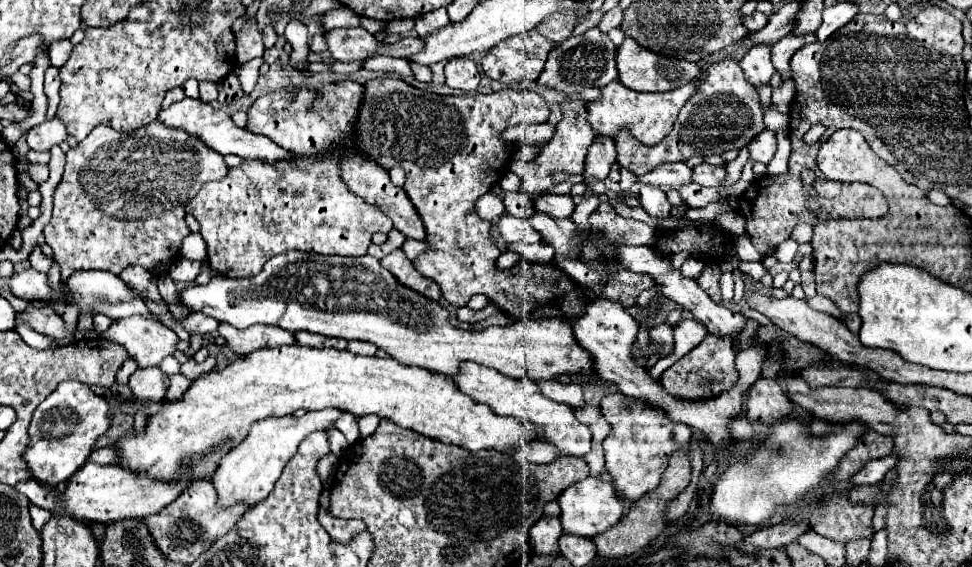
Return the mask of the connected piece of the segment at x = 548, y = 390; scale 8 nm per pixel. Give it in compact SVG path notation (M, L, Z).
M549 380L549 382L537 382L539 390L547 396L547 398L553 398L557 402L565 402L573 408L581 408L585 406L585 400L583 400L583 390L581 386L577 384L561 384L557 380Z

